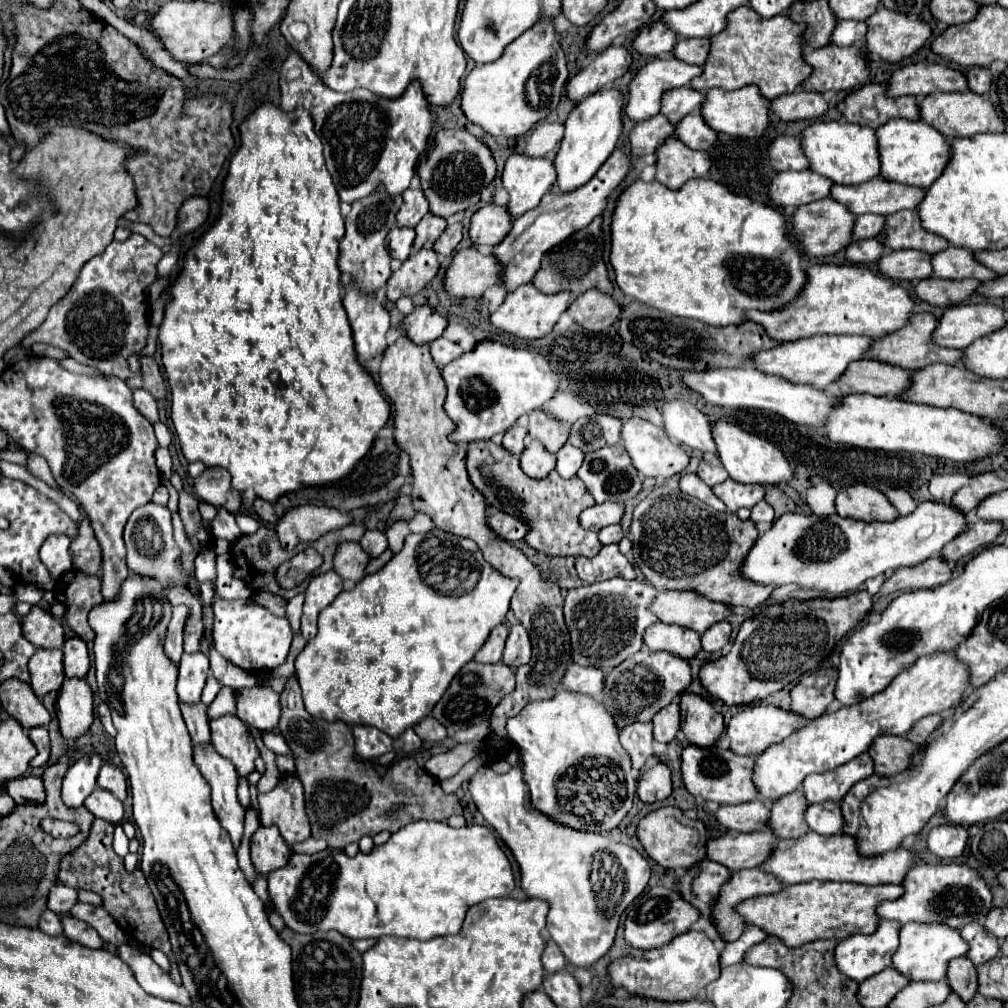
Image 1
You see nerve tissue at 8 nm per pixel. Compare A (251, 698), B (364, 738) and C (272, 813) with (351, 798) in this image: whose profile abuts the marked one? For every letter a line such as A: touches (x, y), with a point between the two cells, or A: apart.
A: touches (280, 709)
B: touches (353, 740)
C: touches (305, 802)

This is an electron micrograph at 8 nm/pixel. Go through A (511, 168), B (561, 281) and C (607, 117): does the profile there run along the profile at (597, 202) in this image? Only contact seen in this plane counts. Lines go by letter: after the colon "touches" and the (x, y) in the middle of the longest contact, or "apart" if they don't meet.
A: touches (532, 208)
B: touches (560, 243)
C: touches (587, 180)

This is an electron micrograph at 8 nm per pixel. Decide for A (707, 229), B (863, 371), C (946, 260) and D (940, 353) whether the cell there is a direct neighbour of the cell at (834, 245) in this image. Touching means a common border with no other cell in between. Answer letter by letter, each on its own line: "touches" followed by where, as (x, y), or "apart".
A: touches (794, 239)
B: apart
C: apart
D: apart

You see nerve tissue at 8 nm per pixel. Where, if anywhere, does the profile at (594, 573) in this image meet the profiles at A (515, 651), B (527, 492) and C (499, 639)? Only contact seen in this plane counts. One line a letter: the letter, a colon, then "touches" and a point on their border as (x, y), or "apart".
A: apart
B: touches (590, 556)
C: apart

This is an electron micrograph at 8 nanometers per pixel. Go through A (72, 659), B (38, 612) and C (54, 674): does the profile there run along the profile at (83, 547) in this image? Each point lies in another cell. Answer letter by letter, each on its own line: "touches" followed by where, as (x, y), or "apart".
A: apart
B: apart
C: apart

